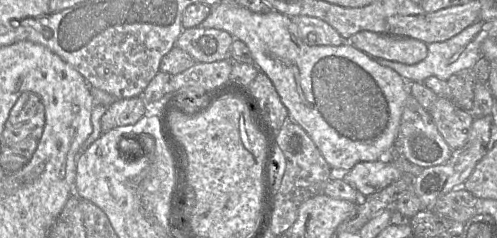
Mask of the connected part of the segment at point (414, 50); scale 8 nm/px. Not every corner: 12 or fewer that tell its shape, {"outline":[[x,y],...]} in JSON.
{"outline":[[361,31],[346,41],[372,58],[423,61],[427,44]]}

